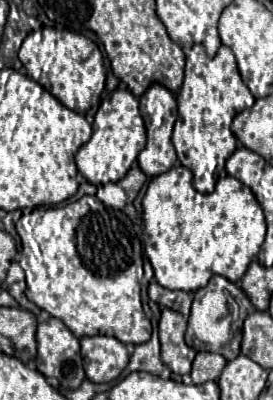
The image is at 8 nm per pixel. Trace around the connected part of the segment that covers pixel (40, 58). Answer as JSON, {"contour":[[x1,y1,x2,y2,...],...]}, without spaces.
{"contour":[[44,27,40,31,30,33,20,51,18,57,22,65,26,67,28,75,40,83,48,93,52,93,64,107,84,113,92,107,92,101,98,99,104,91,104,81,106,81,106,69,104,69,104,59,98,49,98,45,72,31,58,31,52,27]]}

